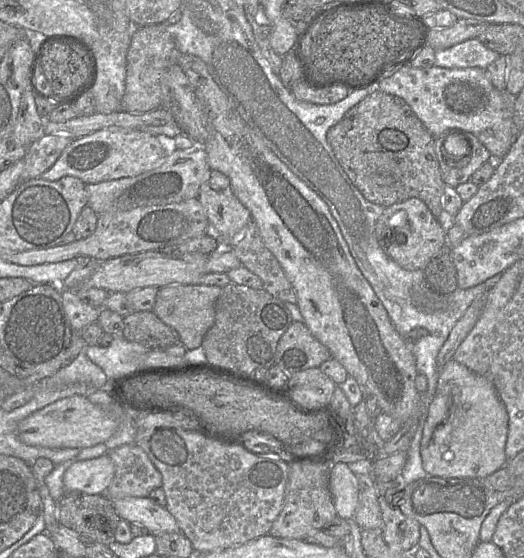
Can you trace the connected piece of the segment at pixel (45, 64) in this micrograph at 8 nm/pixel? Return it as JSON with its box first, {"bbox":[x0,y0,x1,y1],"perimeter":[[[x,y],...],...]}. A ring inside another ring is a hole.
{"bbox":[37,37,94,103],"perimeter":[[[50,37],[51,45],[40,45],[37,54],[38,64],[52,87],[52,100],[65,103],[74,94],[82,92],[94,73],[91,57],[73,37]]]}

